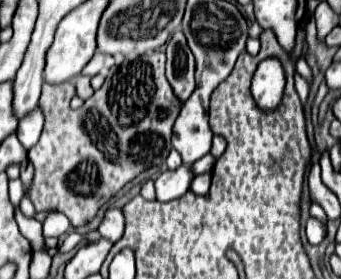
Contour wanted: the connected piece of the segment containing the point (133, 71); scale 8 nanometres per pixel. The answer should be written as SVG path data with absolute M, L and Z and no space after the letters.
M161 50L139 56L133 62L121 62L113 66L103 86L95 90L81 108L69 108L71 96L73 94L41 94L39 98L39 106L45 114L45 126L39 142L29 150L29 160L35 166L35 178L29 196L37 212L63 212L71 226L77 228L93 220L97 210L137 174L151 166L159 166L163 158L167 158L171 150L171 128L181 110L181 102L173 98L173 90L165 78L165 52Z

